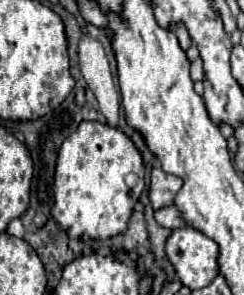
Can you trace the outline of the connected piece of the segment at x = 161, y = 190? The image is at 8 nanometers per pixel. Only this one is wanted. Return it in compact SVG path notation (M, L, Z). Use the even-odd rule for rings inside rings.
M152 169L150 175L150 201L154 209L174 205L174 197L182 187L182 179L162 169Z

